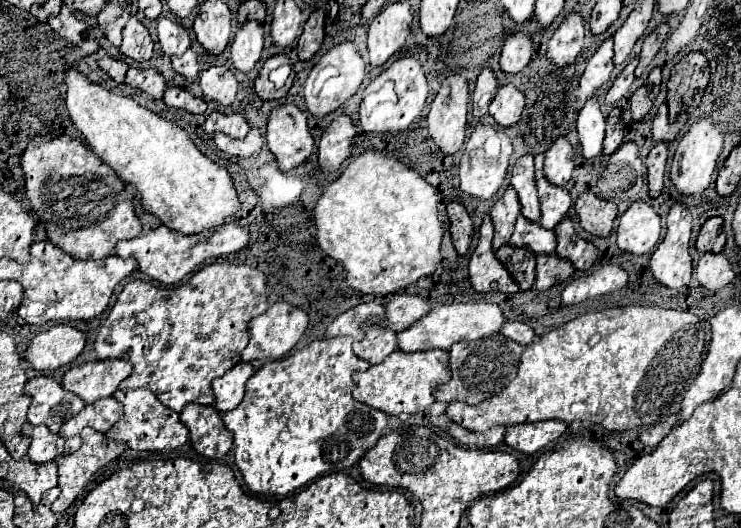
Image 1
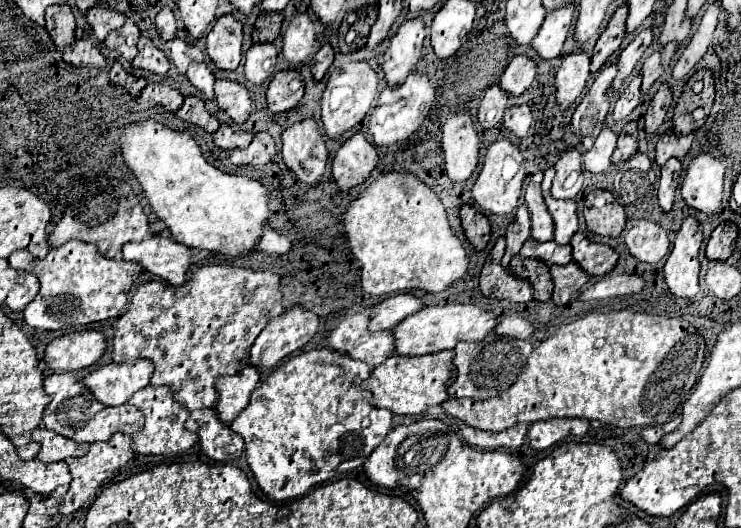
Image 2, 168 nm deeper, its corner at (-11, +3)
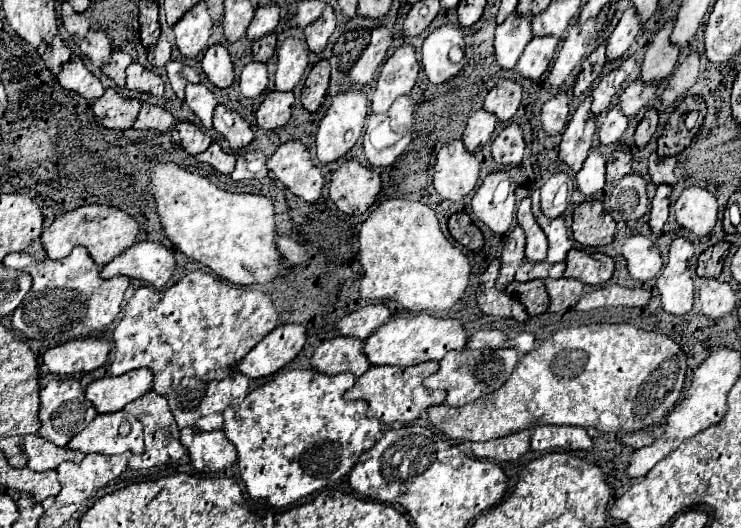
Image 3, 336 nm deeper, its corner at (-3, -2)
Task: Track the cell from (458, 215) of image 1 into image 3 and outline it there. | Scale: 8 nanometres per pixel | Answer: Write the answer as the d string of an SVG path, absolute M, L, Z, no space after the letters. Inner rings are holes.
M456 212L448 220L448 230L456 242L466 246L472 252L478 252L484 246L484 238L480 228L472 222L472 218L466 212Z

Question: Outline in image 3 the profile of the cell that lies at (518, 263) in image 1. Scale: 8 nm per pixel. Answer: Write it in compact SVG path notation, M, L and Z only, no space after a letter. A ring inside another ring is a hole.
M528 280L528 282L512 282L506 288L506 294L520 300L530 316L542 314L548 310L548 292L544 288L544 280Z

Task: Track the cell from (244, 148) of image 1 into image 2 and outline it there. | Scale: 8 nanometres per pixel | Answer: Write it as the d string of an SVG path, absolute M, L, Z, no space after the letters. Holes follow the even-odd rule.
M256 133L250 147L230 151L230 161L240 165L266 165L276 155L276 143L268 133Z

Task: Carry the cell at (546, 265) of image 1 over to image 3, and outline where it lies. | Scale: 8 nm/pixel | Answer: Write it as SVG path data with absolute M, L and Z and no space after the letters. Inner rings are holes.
M560 278L560 280L544 280L544 284L550 296L550 308L548 308L550 312L570 310L584 294L584 284L580 280Z

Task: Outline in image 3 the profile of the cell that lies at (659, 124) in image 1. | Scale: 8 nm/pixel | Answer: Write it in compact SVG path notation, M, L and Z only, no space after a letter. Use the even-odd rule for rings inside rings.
M652 152L648 158L648 172L650 172L650 178L656 186L658 184L672 184L672 186L676 184L674 166L676 166L676 156L660 158L656 152Z

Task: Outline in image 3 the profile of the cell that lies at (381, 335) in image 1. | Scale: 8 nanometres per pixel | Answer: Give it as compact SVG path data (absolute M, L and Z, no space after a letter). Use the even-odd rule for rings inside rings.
M334 336L322 342L312 356L312 368L322 374L340 374L350 370L354 376L360 376L370 366L372 364L364 354L364 340L354 336Z

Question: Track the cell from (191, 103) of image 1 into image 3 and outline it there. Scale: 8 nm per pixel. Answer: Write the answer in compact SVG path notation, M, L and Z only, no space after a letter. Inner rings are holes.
M178 122L172 130L172 142L180 144L184 150L188 150L192 156L196 156L210 146L212 138L208 134L204 134L192 122Z

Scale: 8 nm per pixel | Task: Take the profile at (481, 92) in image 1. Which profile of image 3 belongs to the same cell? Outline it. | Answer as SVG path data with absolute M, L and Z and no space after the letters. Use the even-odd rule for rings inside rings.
M484 108L476 110L476 114L468 118L468 124L466 124L466 130L462 136L466 148L470 152L474 152L482 144L486 144L492 136L494 128L496 128L496 116L492 116L490 112L484 112Z

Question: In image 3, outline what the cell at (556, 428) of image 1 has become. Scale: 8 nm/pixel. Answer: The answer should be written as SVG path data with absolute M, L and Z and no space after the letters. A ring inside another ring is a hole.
M536 426L532 434L532 450L588 450L590 436L580 426Z

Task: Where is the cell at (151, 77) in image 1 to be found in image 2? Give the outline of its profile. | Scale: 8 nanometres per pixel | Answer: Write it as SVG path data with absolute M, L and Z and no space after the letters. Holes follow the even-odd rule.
M148 83L144 87L144 91L140 93L140 99L150 101L154 105L160 105L160 107L172 111L172 113L178 111L184 103L184 97L176 89L172 89L168 85L162 85L162 83Z

